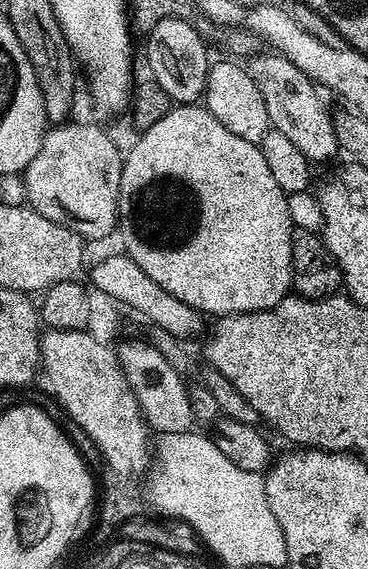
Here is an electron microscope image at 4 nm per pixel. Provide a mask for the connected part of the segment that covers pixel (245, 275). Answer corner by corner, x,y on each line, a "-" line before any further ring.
175,104
171,111
162,120
157,120
153,128
142,131
139,139
131,146
131,151
126,151
121,172
121,188
119,189
119,221
118,233
123,233
123,246
127,257
139,265
141,272
149,276
149,280
157,280
169,296
177,296
178,300
191,305
201,315
216,314
219,320
229,318
235,314
252,314
273,308
282,298
288,297
291,290
291,231
288,195
273,180
273,172
263,159
262,149
249,140
241,140
234,132
229,132
217,116
213,116
203,104

